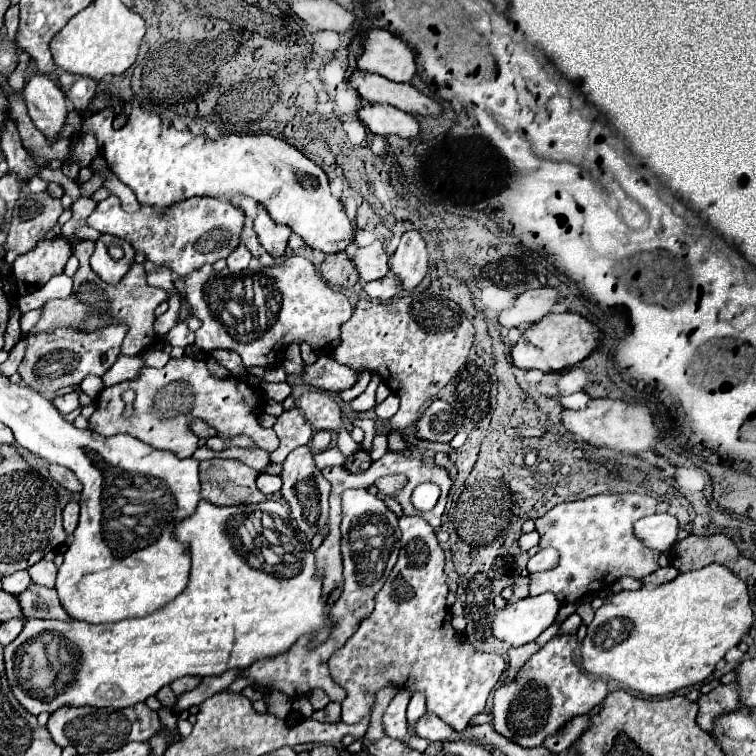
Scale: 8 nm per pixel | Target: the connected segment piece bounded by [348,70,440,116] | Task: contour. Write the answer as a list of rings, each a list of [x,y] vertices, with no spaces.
[[[356,70],[348,78],[348,82],[368,102],[392,104],[400,110],[418,112],[418,114],[426,114],[426,116],[438,116],[440,114],[440,106],[432,98],[424,96],[422,92],[418,92],[410,84],[396,84],[396,82],[390,82],[388,78],[384,78],[380,74],[370,74],[364,70]]]

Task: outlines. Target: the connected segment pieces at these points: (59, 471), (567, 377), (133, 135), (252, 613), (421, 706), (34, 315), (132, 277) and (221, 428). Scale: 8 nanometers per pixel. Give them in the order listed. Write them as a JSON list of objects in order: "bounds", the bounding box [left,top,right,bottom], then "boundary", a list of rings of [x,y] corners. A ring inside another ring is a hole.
[{"bounds":[48,464,82,492],"boundary":[[[50,464],[50,466],[48,466],[48,472],[50,472],[50,476],[52,476],[58,484],[62,484],[66,490],[70,490],[70,492],[82,492],[82,484],[80,484],[80,480],[70,472],[70,468],[62,468],[62,466],[58,466],[58,464]]]},{"bounds":[558,368,588,396],"boundary":[[[570,368],[568,372],[562,374],[562,378],[558,380],[558,388],[560,388],[560,394],[562,396],[568,396],[572,392],[578,392],[578,390],[584,390],[584,386],[588,384],[588,374],[582,370],[582,368]]]},{"bounds":[84,100,354,254],"boundary":[[[132,100],[132,112],[126,128],[114,130],[112,120],[114,110],[106,108],[100,114],[86,116],[84,130],[90,130],[96,136],[96,142],[102,148],[108,166],[120,178],[120,182],[136,194],[140,204],[148,204],[156,212],[166,212],[172,204],[188,200],[192,196],[226,196],[228,200],[232,200],[234,196],[248,196],[262,204],[274,222],[290,226],[292,232],[298,234],[314,250],[322,250],[326,254],[342,252],[354,238],[352,222],[346,218],[342,204],[332,196],[324,170],[282,138],[274,138],[270,134],[220,134],[218,138],[210,138],[206,134],[192,134],[190,130],[176,130],[170,124],[162,124],[160,116],[142,108],[138,100]]]},{"bounds":[4,500,332,716],"boundary":[[[200,500],[198,508],[186,520],[174,526],[174,536],[178,542],[190,546],[192,568],[190,568],[190,582],[184,592],[164,604],[156,614],[134,620],[120,620],[118,624],[88,624],[88,622],[58,622],[58,620],[28,620],[24,630],[4,646],[4,664],[8,684],[16,696],[16,700],[34,716],[54,710],[62,706],[92,706],[92,708],[128,708],[136,702],[144,702],[148,696],[158,694],[162,686],[168,686],[172,680],[182,676],[220,676],[232,668],[248,668],[252,662],[270,658],[276,654],[286,652],[300,636],[310,634],[316,636],[312,644],[320,644],[328,638],[332,626],[328,618],[328,606],[322,600],[322,580],[314,576],[316,560],[306,544],[306,564],[302,564],[302,572],[292,576],[290,580],[282,580],[276,576],[266,576],[262,570],[256,570],[248,565],[246,555],[239,555],[235,551],[233,542],[228,536],[228,522],[240,514],[250,512],[274,512],[274,516],[282,516],[282,520],[290,520],[290,512],[284,504],[276,500],[264,500],[260,504],[236,504],[236,506],[216,506],[208,500]],[[52,632],[60,636],[62,642],[62,656],[50,658],[50,670],[34,668],[32,658],[28,654],[20,654],[22,646],[28,644],[32,638]]]},{"bounds":[408,692,426,734],"boundary":[[[414,692],[414,694],[412,694],[412,700],[410,700],[410,704],[408,704],[408,732],[410,732],[410,734],[414,734],[414,732],[412,732],[414,722],[416,722],[420,716],[424,716],[424,714],[426,714],[426,696],[422,696],[422,692]]]},{"bounds":[20,308,42,336],"boundary":[[[36,308],[36,310],[30,310],[30,312],[26,312],[22,316],[22,320],[20,320],[20,324],[22,324],[22,336],[26,336],[26,332],[36,324],[36,320],[38,320],[40,314],[42,314],[42,308]]]},{"bounds":[30,240,170,356],"boundary":[[[82,240],[76,242],[72,246],[74,256],[80,260],[80,268],[74,276],[74,294],[66,300],[48,300],[44,304],[44,314],[38,320],[38,324],[30,330],[30,334],[34,332],[50,332],[58,326],[84,326],[86,330],[96,330],[102,328],[110,322],[126,322],[130,324],[130,330],[122,342],[122,354],[126,356],[136,356],[142,354],[152,342],[154,342],[154,308],[162,302],[166,302],[170,296],[166,290],[162,288],[152,288],[146,284],[146,270],[142,268],[142,264],[134,262],[130,272],[116,284],[110,286],[106,282],[102,282],[90,268],[90,254],[94,250],[94,242],[90,240]]]},{"bounds":[90,356,278,458],"boundary":[[[188,356],[172,358],[164,368],[144,368],[142,374],[132,382],[122,382],[104,392],[96,400],[96,412],[90,418],[92,430],[102,436],[114,434],[130,434],[152,448],[170,450],[180,458],[188,458],[194,454],[198,446],[198,436],[194,436],[188,428],[192,418],[206,420],[222,440],[232,440],[236,436],[248,436],[258,448],[266,452],[274,452],[278,448],[278,436],[270,428],[262,428],[258,424],[258,410],[262,404],[262,392],[258,388],[248,386],[246,382],[234,382],[230,378],[216,378],[206,368],[206,362],[194,360]],[[124,390],[136,390],[134,418],[124,418]]]}]

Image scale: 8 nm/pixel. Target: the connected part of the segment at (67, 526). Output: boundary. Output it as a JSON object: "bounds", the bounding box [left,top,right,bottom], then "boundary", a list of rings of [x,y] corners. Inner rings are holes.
{"bounds":[62,502,80,536],"boundary":[[[76,502],[66,504],[66,508],[64,508],[64,512],[62,512],[62,518],[64,518],[64,530],[66,530],[68,536],[74,534],[76,526],[78,526],[78,516],[80,516],[78,504],[76,504]]]}

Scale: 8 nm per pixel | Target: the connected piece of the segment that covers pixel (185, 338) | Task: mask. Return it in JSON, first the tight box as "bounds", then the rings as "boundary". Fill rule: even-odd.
{"bounds":[166,322,194,348],"boundary":[[[180,322],[166,334],[166,340],[170,346],[186,348],[186,346],[194,344],[194,332],[188,328],[188,322]]]}

